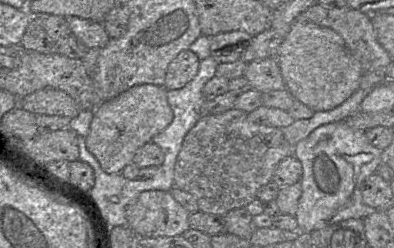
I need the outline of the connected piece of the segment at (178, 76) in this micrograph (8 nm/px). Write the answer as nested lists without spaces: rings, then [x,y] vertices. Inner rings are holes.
[[[190,50],[181,51],[169,64],[163,88],[166,91],[181,89],[197,75],[200,60]]]

